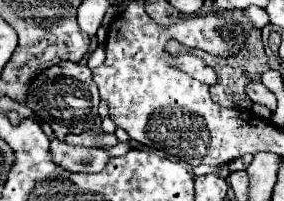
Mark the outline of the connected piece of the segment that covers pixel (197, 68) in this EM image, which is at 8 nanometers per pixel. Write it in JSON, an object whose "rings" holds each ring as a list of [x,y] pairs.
{"rings":[[[177,55],[175,57],[175,65],[189,73],[193,79],[201,81],[201,83],[207,83],[207,85],[215,85],[217,83],[217,75],[215,75],[215,69],[205,65],[203,59],[195,57],[195,55]]]}

